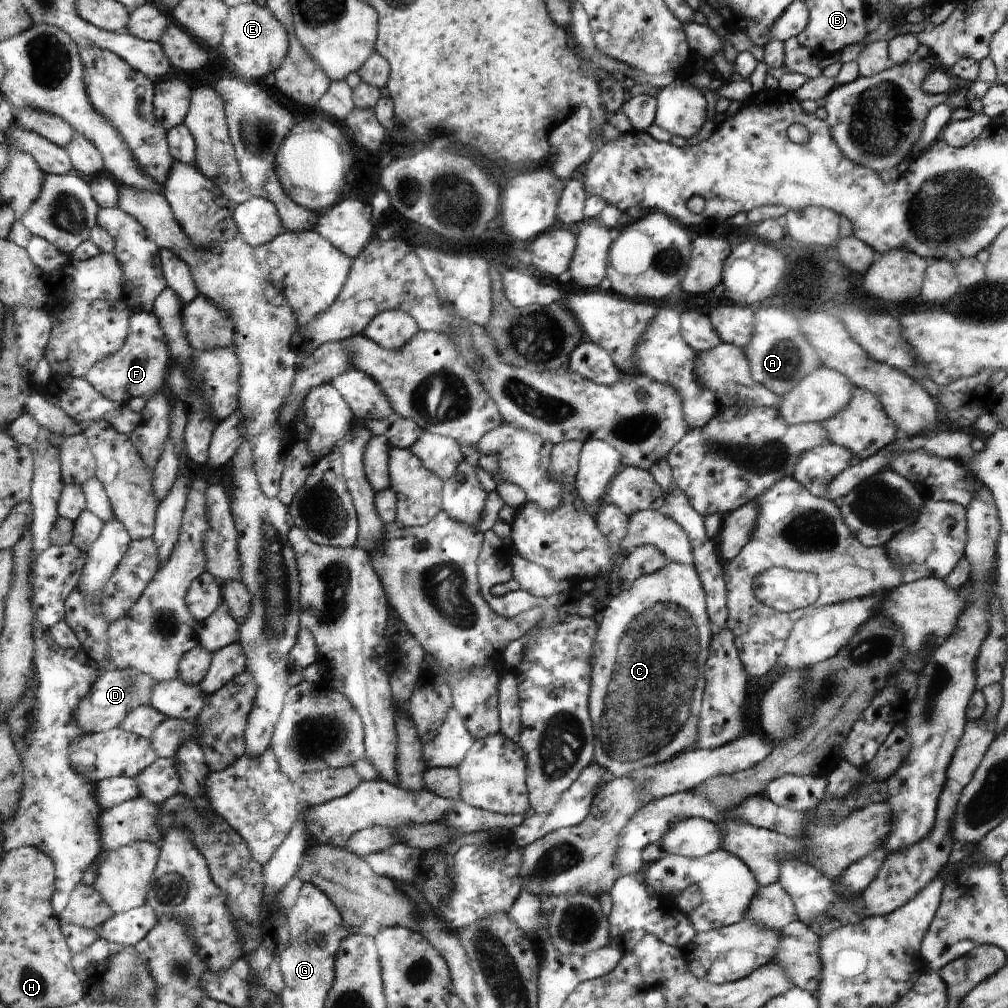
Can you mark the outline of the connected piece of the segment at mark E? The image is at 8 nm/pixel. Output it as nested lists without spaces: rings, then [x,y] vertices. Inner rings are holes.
[[[262,2],[245,3],[235,7],[229,7],[228,19],[224,22],[226,42],[222,42],[224,54],[228,56],[228,60],[238,68],[238,72],[246,78],[246,80],[264,80],[264,76],[268,76],[271,72],[276,73],[280,68],[282,61],[286,58],[289,51],[289,40],[286,29],[283,24],[273,15],[267,6]]]

